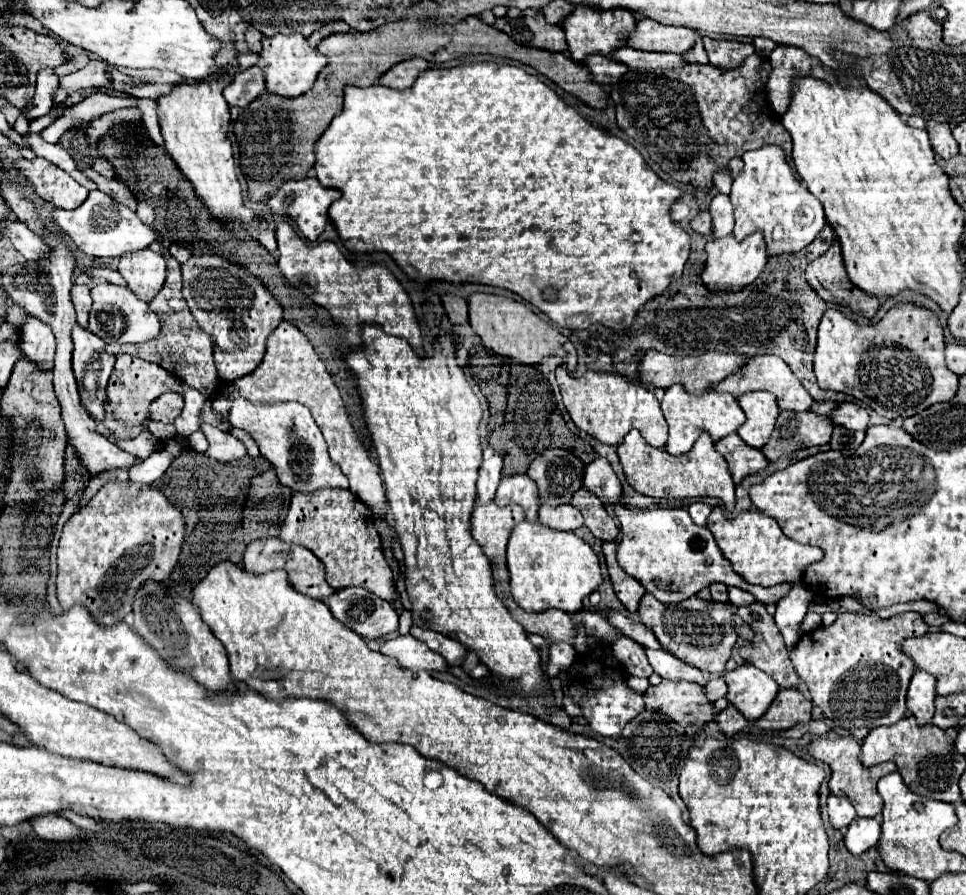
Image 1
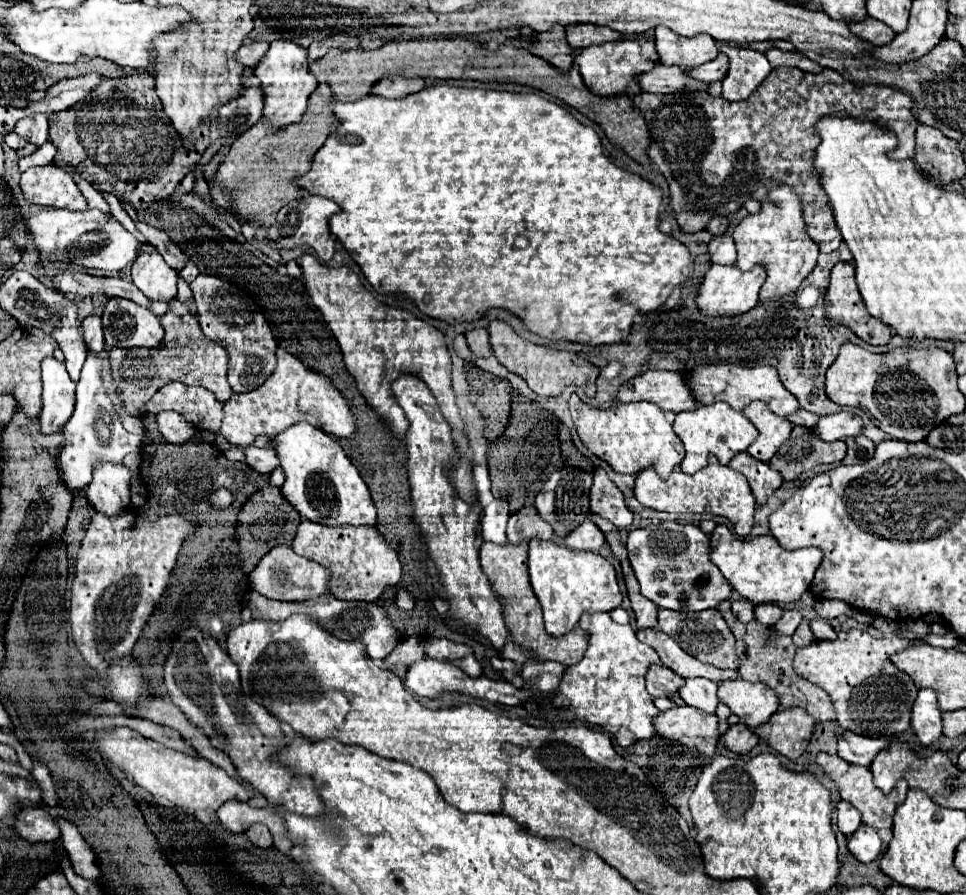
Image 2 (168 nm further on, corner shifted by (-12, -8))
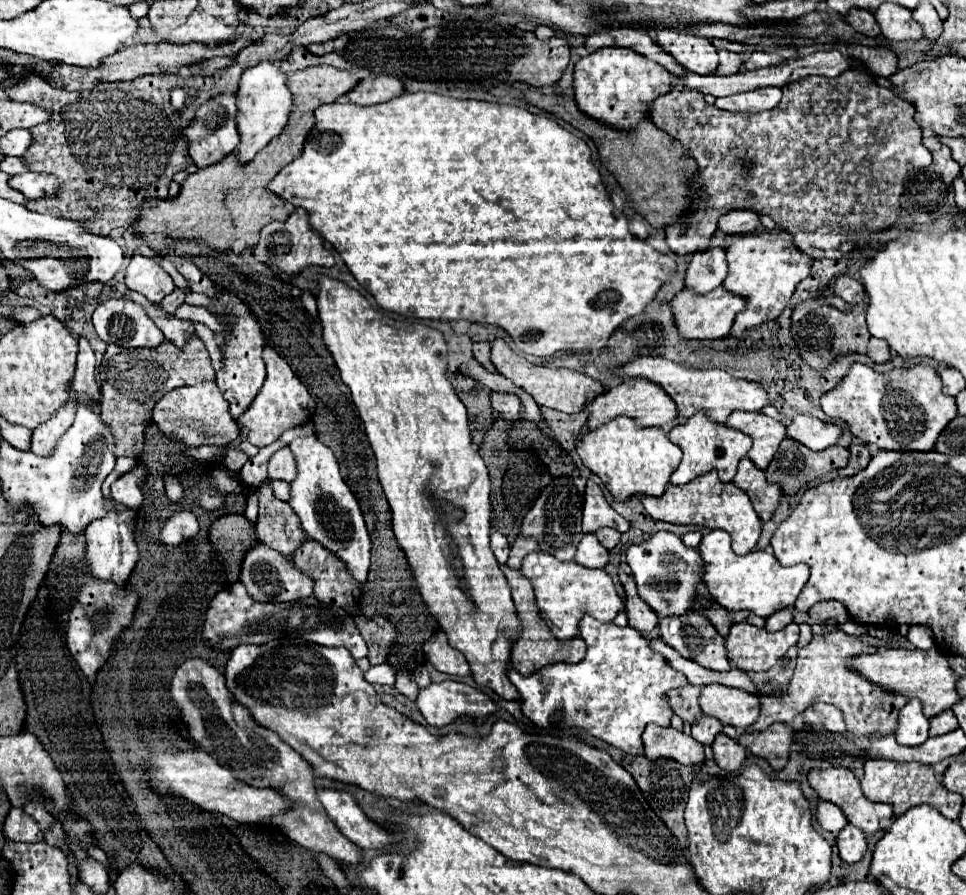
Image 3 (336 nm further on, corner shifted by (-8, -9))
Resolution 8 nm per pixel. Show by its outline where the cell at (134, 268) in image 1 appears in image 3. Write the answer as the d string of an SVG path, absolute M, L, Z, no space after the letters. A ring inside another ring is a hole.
M138 252L132 256L132 260L126 268L124 282L126 282L128 290L134 290L134 292L146 296L150 302L160 302L164 296L168 296L176 290L170 274L164 272L162 266L154 258L140 256Z

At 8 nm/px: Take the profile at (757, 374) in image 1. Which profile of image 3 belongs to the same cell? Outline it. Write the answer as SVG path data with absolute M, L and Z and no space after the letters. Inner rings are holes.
M638 356L632 362L614 368L612 374L620 376L620 378L644 378L648 382L658 384L674 400L674 404L678 408L680 424L684 424L696 412L704 412L712 422L724 424L734 410L758 412L758 410L762 410L762 406L770 404L770 398L766 398L766 390L762 388L762 384L748 382L748 380L736 380L728 372L716 370L716 368L714 370L684 368L662 356Z

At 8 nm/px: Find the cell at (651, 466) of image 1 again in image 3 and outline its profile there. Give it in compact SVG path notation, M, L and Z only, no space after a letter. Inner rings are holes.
M716 470L702 474L700 478L688 482L684 486L668 484L666 492L660 498L642 496L642 504L652 520L662 520L662 522L670 522L670 524L686 524L686 526L702 526L702 528L710 528L710 530L728 532L732 538L732 550L738 556L752 552L760 540L762 522L760 522L758 514L754 512L752 502L734 484L720 482Z

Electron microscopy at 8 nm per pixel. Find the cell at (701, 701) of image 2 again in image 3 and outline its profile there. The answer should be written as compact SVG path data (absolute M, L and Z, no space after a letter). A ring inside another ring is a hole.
M702 716L692 728L690 728L690 734L694 740L698 740L702 746L712 746L716 734L722 730L722 724L716 720L716 718L710 718L710 716Z

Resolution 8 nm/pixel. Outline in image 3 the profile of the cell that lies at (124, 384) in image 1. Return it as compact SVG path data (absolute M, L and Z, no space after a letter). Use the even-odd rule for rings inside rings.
M202 382L196 386L174 388L156 402L152 410L152 422L166 434L170 440L184 442L188 446L224 446L238 438L238 426L230 418L226 398L218 390L216 382Z

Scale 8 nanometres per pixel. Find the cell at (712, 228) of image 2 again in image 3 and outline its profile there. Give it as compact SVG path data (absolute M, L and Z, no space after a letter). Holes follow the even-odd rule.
M732 210L718 220L718 228L726 234L746 234L758 230L760 226L760 216L752 210Z

